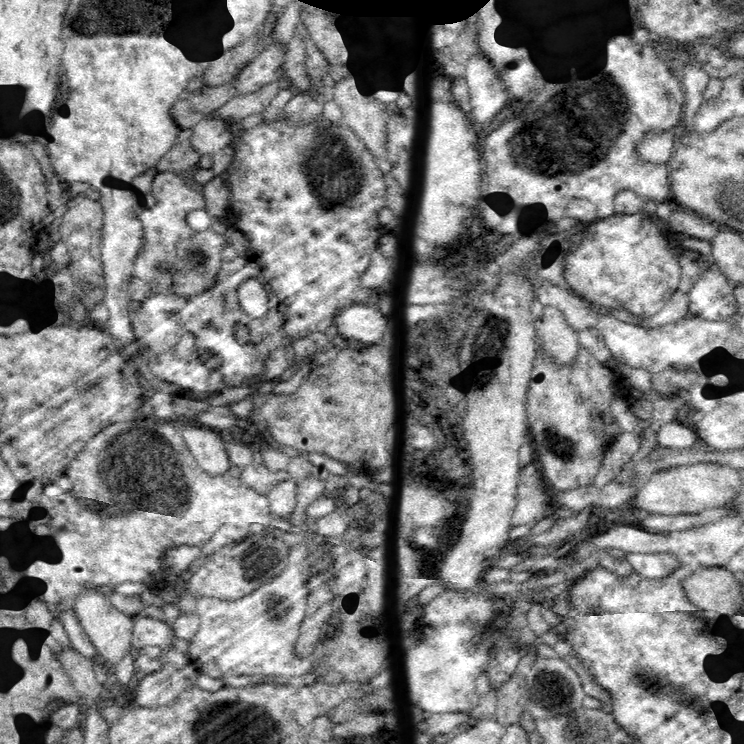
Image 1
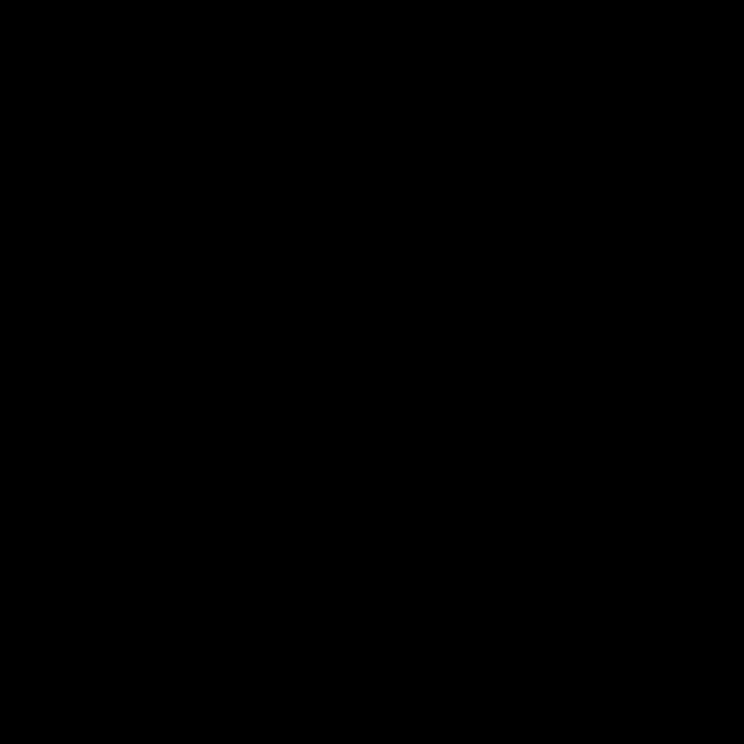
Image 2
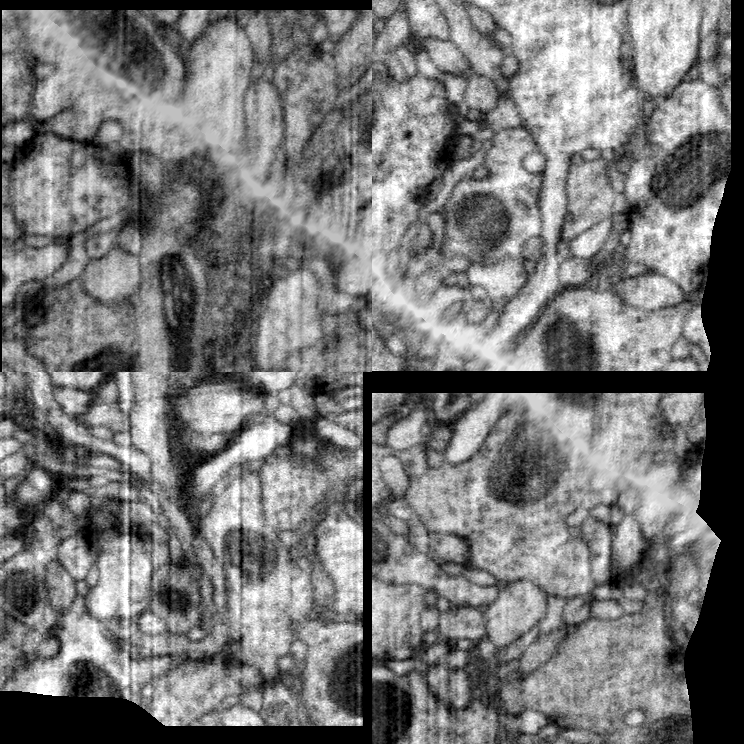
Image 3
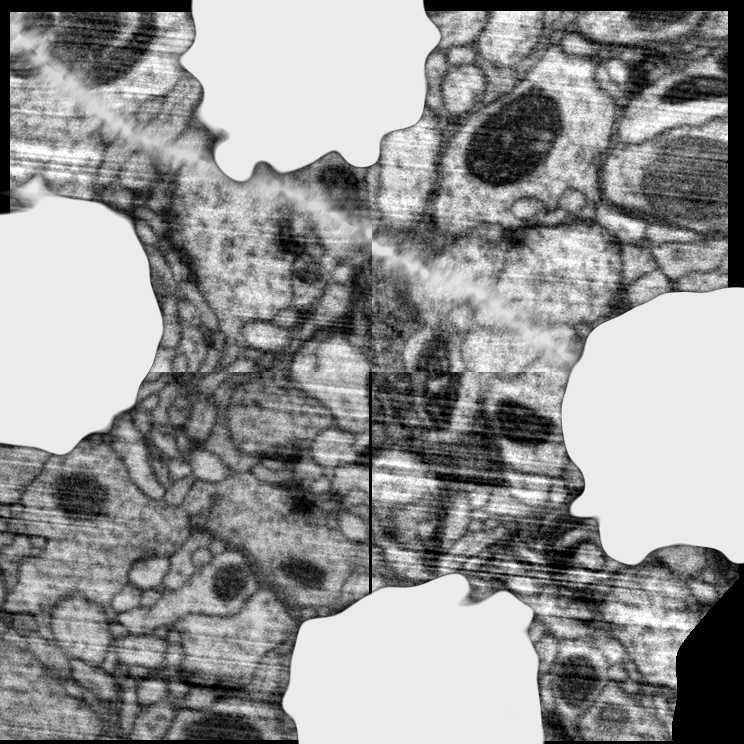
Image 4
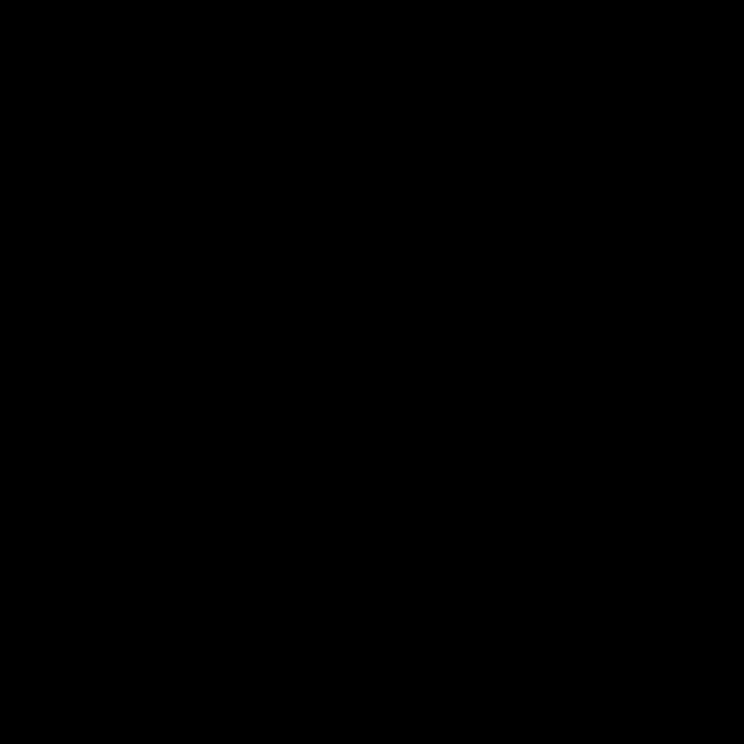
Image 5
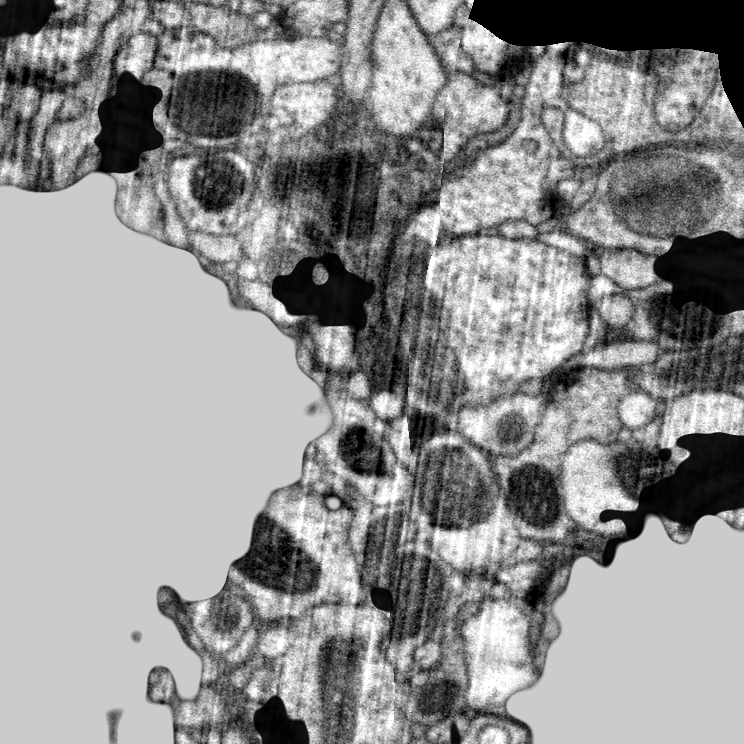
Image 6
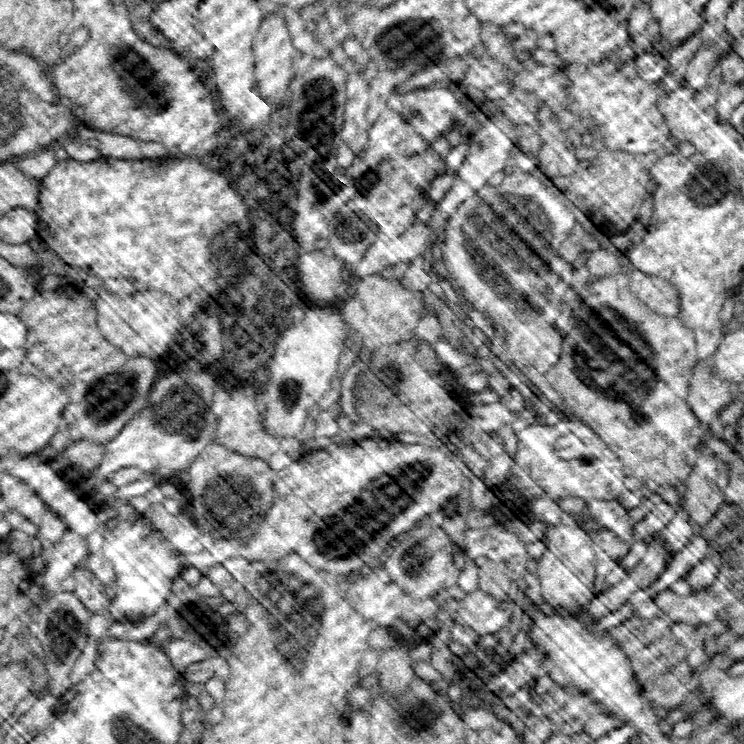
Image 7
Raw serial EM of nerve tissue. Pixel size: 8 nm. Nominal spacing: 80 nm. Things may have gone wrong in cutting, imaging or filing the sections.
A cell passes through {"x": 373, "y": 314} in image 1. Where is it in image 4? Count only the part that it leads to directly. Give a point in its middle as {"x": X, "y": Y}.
{"x": 263, "y": 337}

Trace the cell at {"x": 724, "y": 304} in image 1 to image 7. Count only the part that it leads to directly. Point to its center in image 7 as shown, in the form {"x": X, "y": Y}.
{"x": 20, "y": 226}

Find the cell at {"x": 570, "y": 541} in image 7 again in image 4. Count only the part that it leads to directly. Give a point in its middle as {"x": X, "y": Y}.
{"x": 77, "y": 625}

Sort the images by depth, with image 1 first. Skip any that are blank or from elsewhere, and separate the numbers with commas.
1, 3, 4, 7, 6

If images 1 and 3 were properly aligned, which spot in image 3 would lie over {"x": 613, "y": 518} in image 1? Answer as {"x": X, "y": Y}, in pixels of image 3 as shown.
{"x": 23, "y": 409}

